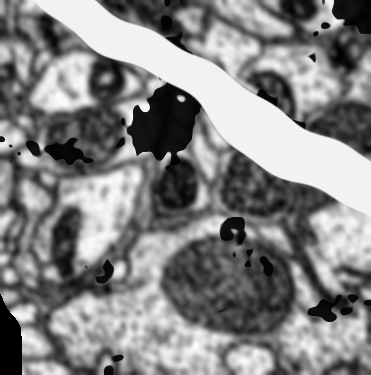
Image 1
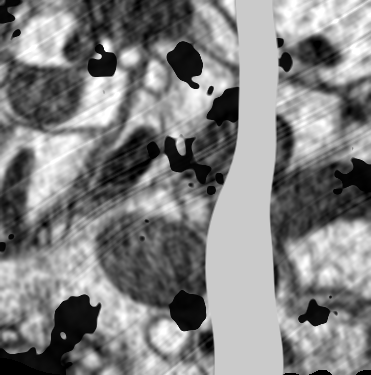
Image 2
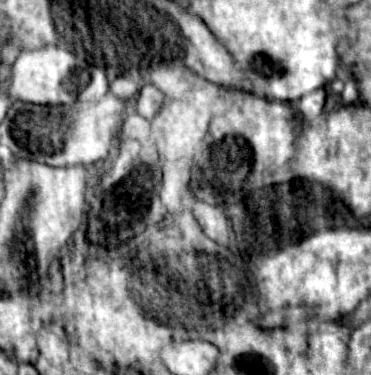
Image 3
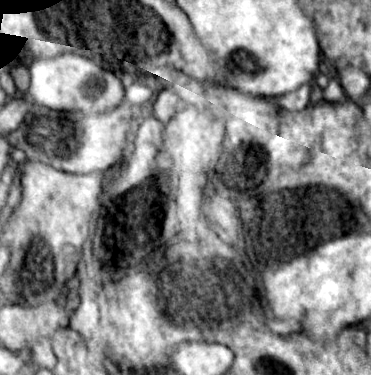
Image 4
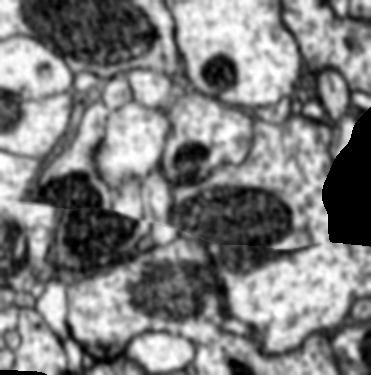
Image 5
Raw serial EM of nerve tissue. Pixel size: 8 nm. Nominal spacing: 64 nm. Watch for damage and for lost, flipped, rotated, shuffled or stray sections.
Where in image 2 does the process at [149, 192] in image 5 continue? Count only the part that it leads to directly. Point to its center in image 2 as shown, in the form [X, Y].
[197, 209]

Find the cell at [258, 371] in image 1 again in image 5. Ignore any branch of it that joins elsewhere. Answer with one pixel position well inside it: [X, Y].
[158, 352]

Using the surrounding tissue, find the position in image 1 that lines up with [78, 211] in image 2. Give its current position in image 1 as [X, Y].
[137, 254]

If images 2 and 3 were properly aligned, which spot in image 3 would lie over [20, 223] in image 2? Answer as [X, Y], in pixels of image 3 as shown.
[30, 259]

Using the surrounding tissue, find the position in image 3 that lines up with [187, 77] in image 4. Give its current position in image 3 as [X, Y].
[203, 82]

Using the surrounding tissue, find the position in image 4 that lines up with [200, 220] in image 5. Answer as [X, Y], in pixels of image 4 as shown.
[263, 224]

